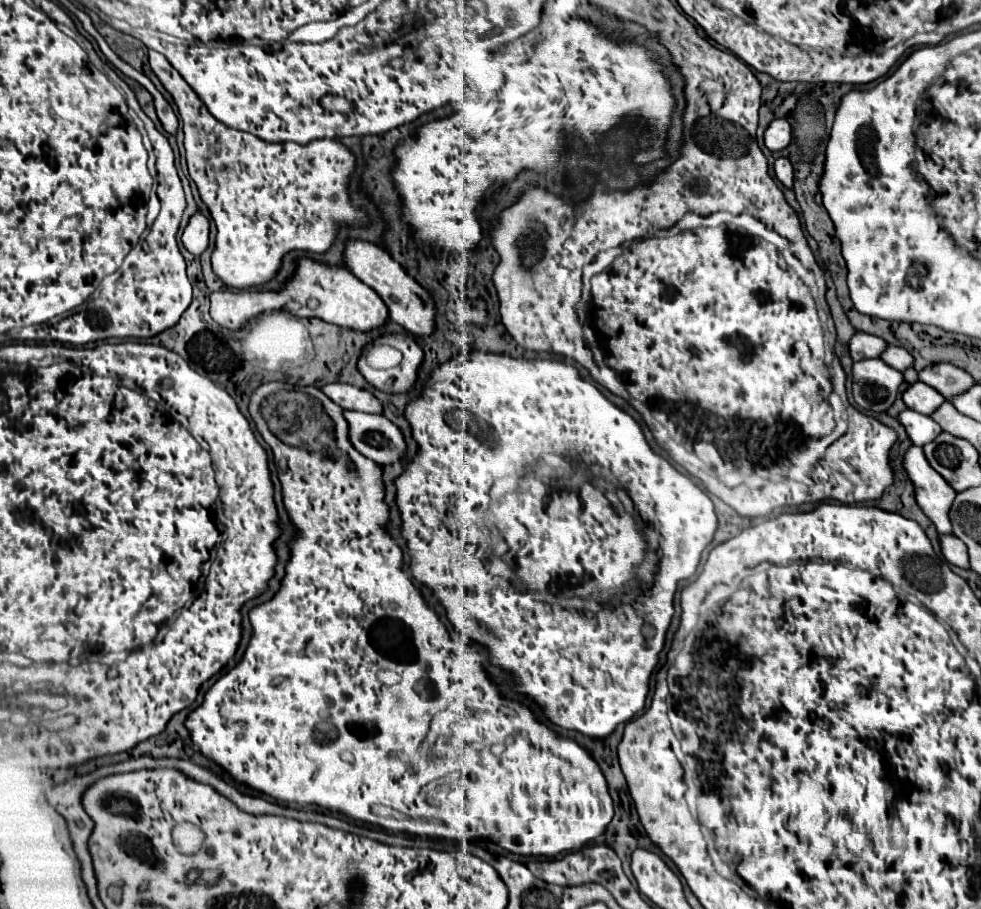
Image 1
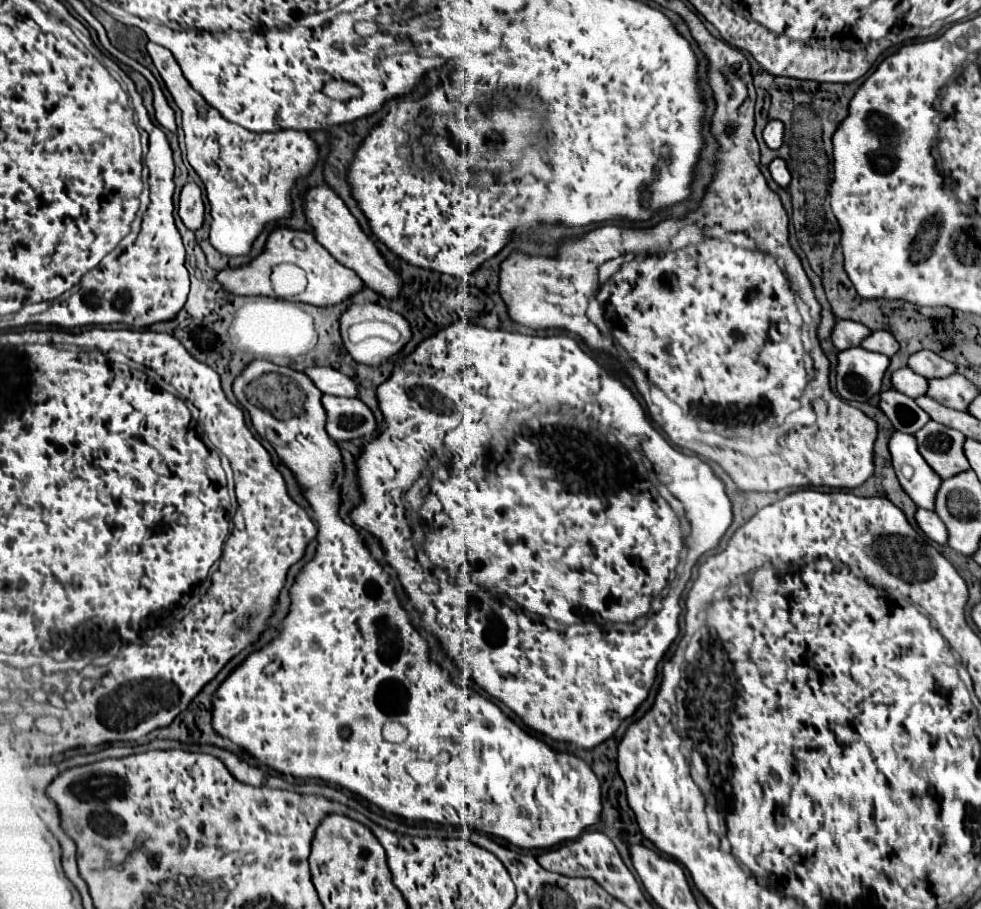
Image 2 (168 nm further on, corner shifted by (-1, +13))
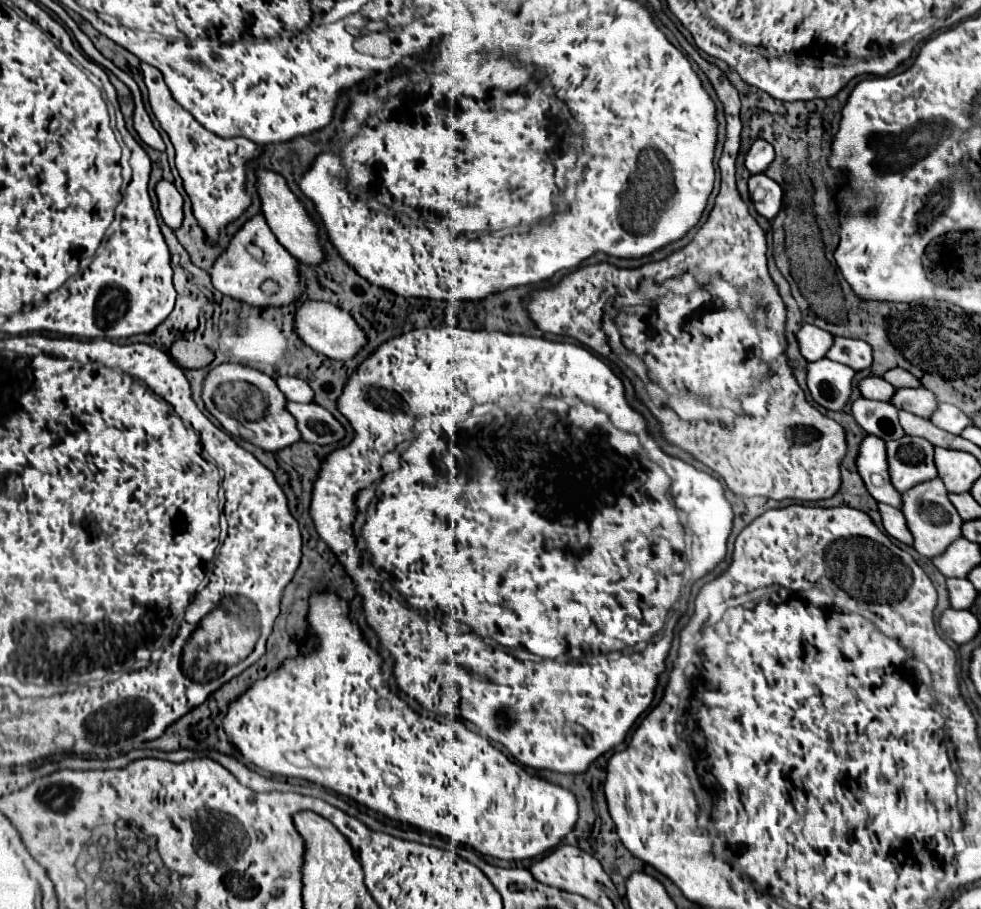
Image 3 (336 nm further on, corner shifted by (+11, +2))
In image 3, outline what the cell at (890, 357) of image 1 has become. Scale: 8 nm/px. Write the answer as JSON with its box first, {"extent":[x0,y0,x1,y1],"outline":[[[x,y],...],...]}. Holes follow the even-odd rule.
{"extent":[825,336,871,370],"outline":[[[835,336],[835,342],[833,342],[831,350],[825,354],[825,358],[851,366],[853,370],[863,370],[863,368],[871,366],[871,346],[863,340]]]}

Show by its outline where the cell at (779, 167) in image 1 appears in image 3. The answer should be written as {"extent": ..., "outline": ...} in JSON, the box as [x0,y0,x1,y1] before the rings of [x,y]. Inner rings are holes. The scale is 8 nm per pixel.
{"extent":[749,174,783,220],"outline":[[[755,174],[749,178],[749,194],[755,204],[757,214],[767,220],[773,220],[783,204],[783,190],[765,174]]]}

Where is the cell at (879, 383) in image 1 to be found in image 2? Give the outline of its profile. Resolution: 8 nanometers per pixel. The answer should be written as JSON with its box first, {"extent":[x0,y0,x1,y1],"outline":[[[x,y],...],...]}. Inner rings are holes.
{"extent":[837,347,889,401],"outline":[[[853,347],[837,355],[837,395],[845,401],[869,401],[881,393],[889,357]]]}

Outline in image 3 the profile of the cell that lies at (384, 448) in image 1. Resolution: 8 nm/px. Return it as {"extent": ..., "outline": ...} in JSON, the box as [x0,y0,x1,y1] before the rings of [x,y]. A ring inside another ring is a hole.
{"extent":[287,402,345,444],"outline":[[[287,402],[287,412],[295,418],[301,440],[313,444],[333,444],[345,438],[345,428],[319,404]]]}

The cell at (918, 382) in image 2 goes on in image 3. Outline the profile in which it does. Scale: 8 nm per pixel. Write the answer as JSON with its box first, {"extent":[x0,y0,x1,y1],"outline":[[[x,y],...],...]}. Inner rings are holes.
{"extent":[859,376,895,400],"outline":[[[869,376],[863,378],[859,382],[859,392],[863,398],[871,398],[871,400],[889,400],[895,392],[895,388],[891,384],[887,384],[883,378],[879,376]]]}

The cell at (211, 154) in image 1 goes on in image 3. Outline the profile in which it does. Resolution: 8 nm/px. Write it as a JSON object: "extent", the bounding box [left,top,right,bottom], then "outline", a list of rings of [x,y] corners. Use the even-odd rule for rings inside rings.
{"extent":[141,64,259,242],"outline":[[[141,64],[141,70],[149,90],[151,110],[175,146],[175,166],[183,178],[183,188],[191,198],[193,214],[207,232],[207,238],[217,242],[221,230],[239,218],[251,204],[245,190],[245,170],[247,162],[259,154],[259,146],[255,142],[247,142],[247,138],[219,138],[209,130],[203,130],[203,126],[187,110],[181,110],[181,106],[175,104],[159,70],[147,64]]]}

